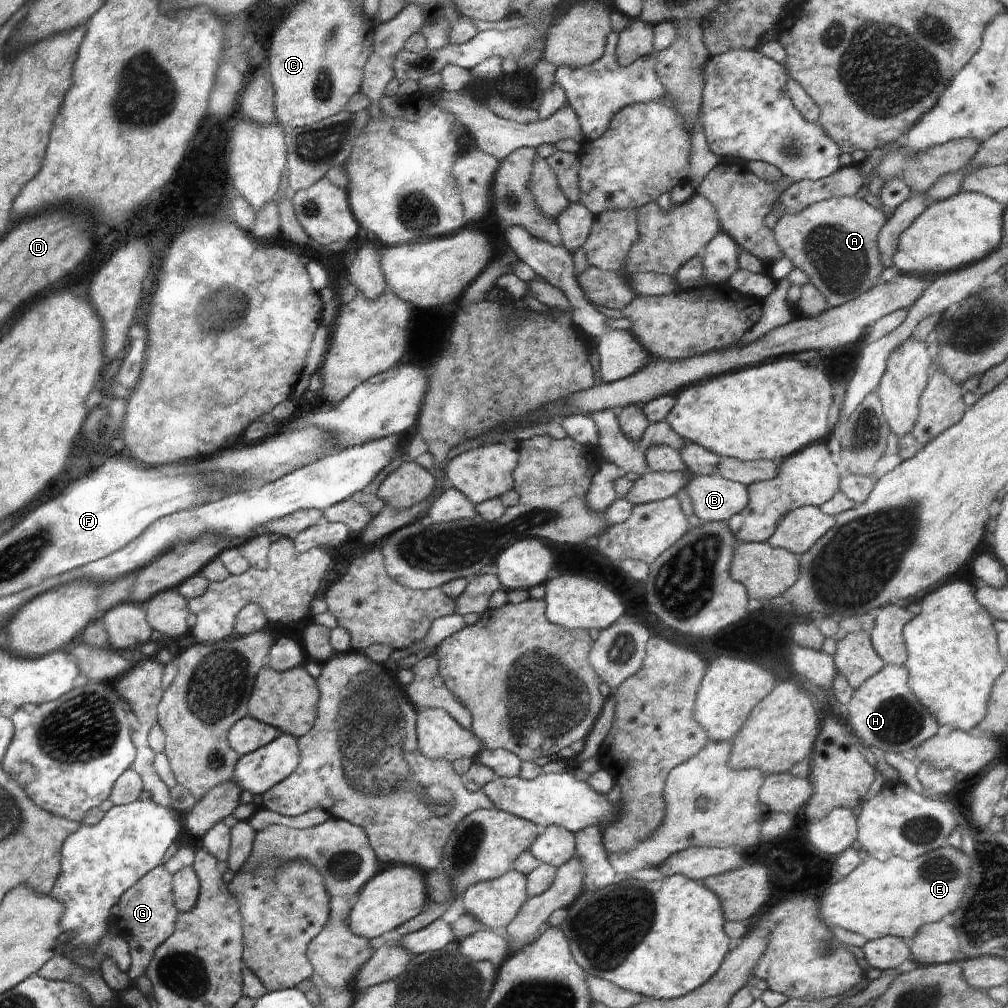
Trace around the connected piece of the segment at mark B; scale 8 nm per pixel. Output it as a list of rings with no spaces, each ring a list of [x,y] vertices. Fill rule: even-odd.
[[[718,474],[714,475],[692,475],[685,484],[685,490],[692,500],[694,514],[700,518],[702,523],[707,522],[727,522],[737,512],[746,508],[750,496],[747,485],[737,483]]]

